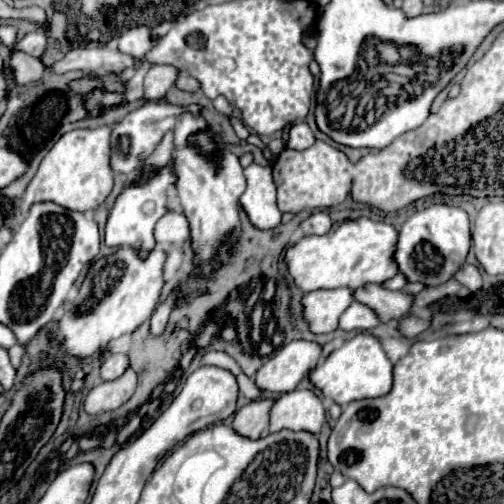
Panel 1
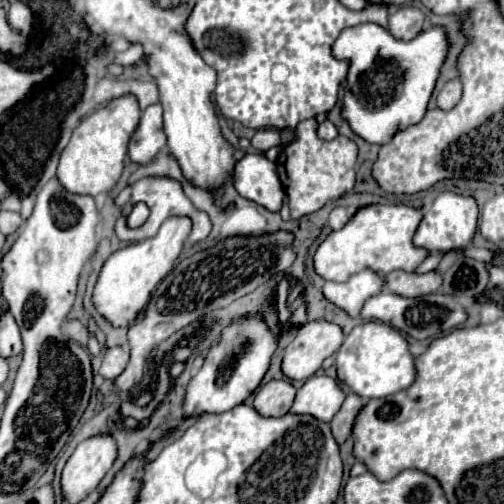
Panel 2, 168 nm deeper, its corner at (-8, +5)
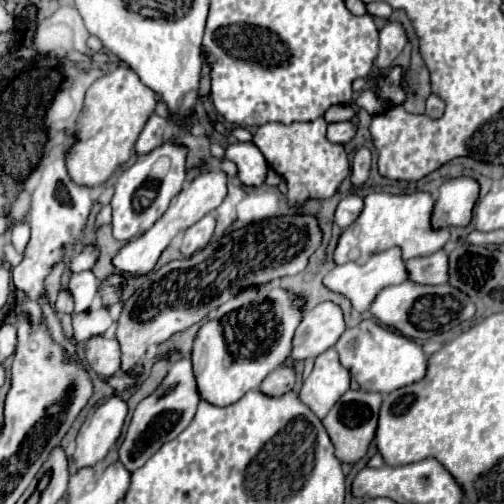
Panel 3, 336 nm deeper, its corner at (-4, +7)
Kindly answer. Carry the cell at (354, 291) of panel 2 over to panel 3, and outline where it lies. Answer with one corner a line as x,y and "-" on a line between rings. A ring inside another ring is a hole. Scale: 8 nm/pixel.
390,248
390,250
384,250
384,252
378,252
374,254
366,264
358,266
354,262
348,262
348,264
342,264
342,266
336,266
332,268
326,278
324,278
324,286
332,292
338,292
342,296
346,296
354,310
358,312
364,312
370,308
374,296
386,288
386,286
392,286
392,284
400,284
408,278
406,274
406,268
404,268
404,260
400,258
400,248

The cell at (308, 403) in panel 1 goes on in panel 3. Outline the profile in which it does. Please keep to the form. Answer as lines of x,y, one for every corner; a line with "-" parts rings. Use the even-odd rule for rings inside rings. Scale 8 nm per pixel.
330,348
328,352
316,358
314,370
304,380
298,398
318,418
324,418
348,388
350,388
350,372
338,362
336,350

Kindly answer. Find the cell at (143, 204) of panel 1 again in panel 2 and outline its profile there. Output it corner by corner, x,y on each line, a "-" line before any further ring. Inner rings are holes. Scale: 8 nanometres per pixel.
136,204
128,216
128,226
140,226
146,222
146,218
148,218
148,208
144,204

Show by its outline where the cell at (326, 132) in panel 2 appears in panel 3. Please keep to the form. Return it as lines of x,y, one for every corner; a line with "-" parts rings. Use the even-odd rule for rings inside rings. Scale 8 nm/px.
334,122
328,124
328,140
330,142
338,142
338,144
346,144
356,132
356,126
352,122

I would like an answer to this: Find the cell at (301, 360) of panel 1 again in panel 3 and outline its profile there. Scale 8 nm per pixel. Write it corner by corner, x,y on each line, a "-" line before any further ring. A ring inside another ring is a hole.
322,302
304,314
292,340
292,360
302,362
324,354
346,330
342,310
334,302

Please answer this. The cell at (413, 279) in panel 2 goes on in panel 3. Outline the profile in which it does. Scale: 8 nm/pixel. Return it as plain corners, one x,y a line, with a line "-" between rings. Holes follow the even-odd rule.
438,250
432,256
412,258
406,262
408,280
416,284
444,284
448,280
448,254

